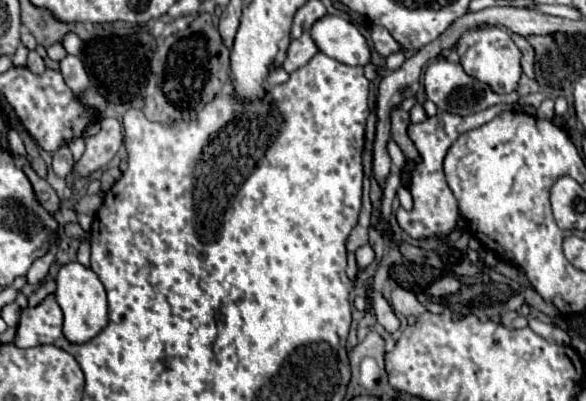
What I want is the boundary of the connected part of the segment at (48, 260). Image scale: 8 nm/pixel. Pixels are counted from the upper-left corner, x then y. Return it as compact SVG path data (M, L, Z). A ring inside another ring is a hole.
M58 244L52 245L49 251L41 258L36 259L26 274L27 282L38 285L44 281L51 264L55 261Z

